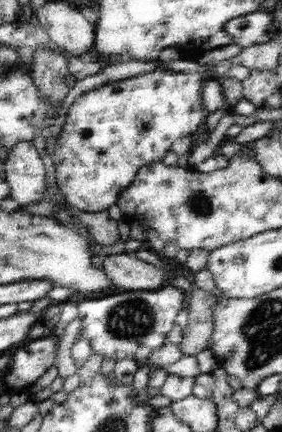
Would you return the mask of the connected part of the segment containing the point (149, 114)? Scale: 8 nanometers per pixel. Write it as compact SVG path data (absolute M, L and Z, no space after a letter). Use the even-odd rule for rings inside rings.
M159 68L123 81L107 83L99 89L79 95L67 109L67 119L52 154L57 168L57 187L67 203L91 213L108 210L117 204L118 194L133 183L142 166L150 162L161 162L178 138L196 137L207 117L202 103L205 82L198 73L173 72Z

